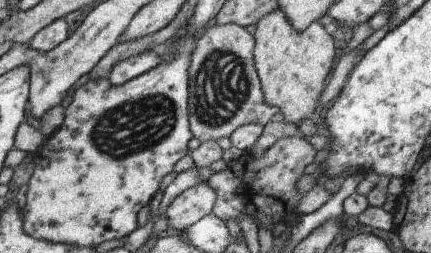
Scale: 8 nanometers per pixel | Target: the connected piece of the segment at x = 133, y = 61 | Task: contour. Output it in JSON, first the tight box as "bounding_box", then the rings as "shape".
{"bounding_box":[108,49,162,85],"shape":[[[148,49],[147,51],[116,62],[110,70],[108,80],[113,85],[125,83],[149,71],[151,68],[157,67],[162,62],[160,55],[153,52],[152,49]]]}

